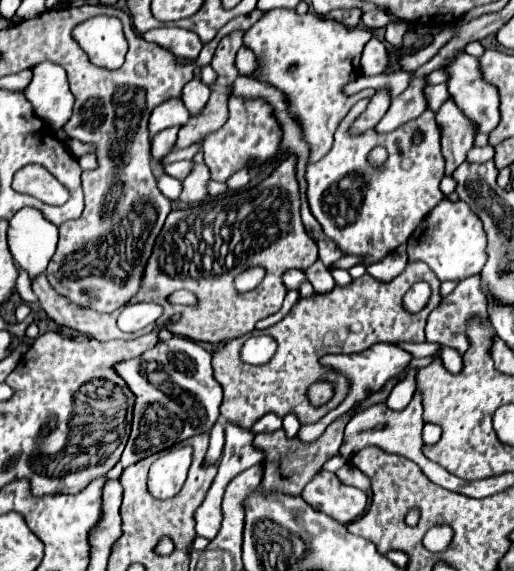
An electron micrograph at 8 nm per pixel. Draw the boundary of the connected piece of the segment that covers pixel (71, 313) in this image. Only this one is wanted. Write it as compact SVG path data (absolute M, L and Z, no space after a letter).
M44 274L34 280L32 290L38 296L40 306L46 310L46 314L52 320L56 320L56 324L68 326L68 328L72 328L80 334L86 334L90 338L96 338L96 340L124 338L124 332L120 332L120 328L116 324L118 312L112 312L112 314L88 312L88 310L64 300L64 296L56 294L52 290L52 286L48 284Z

